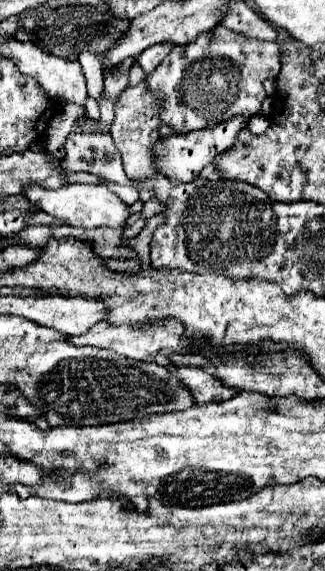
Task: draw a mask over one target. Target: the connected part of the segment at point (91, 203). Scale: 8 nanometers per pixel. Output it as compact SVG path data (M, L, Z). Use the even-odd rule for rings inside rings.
M66 185L60 189L42 189L42 187L26 187L26 195L28 201L32 205L40 205L44 213L64 221L66 225L74 225L74 227L84 227L84 229L92 229L92 227L126 227L126 219L130 217L128 205L114 195L106 185Z

